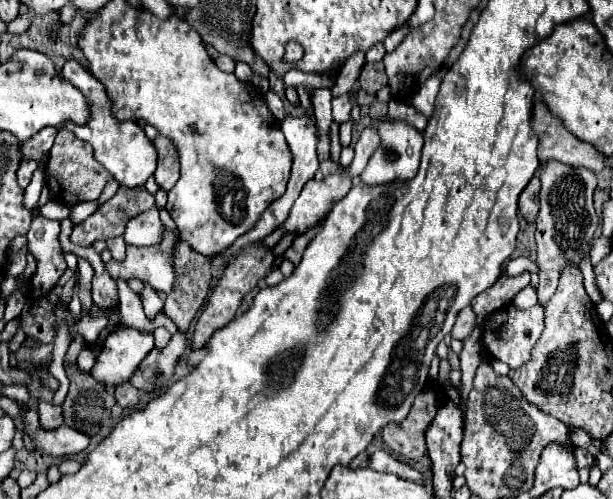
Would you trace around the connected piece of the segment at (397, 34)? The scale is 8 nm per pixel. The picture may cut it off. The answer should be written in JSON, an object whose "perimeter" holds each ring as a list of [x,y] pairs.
{"perimeter":[[[403,24],[403,26],[395,28],[395,30],[385,38],[385,48],[387,48],[387,52],[391,52],[393,48],[397,48],[397,46],[401,44],[401,38],[407,36],[407,32],[409,32],[409,24]]]}

